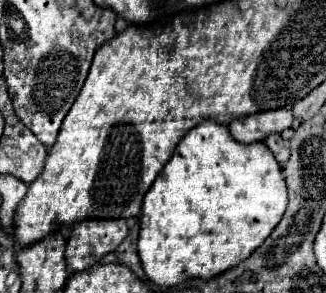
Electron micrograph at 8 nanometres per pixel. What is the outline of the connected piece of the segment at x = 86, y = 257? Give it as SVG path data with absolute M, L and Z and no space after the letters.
M84 219L74 223L66 241L66 265L72 271L90 269L102 255L114 251L126 233L124 219Z

